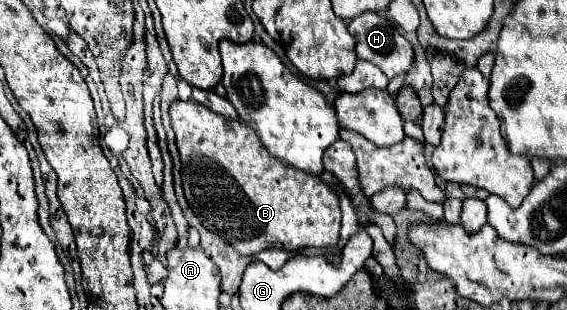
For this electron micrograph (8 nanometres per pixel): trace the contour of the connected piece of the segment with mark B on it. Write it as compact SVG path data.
M172 101L170 121L176 133L176 147L182 161L184 195L208 231L232 243L240 255L256 255L268 247L280 247L286 251L296 251L302 247L334 251L338 247L342 219L340 199L316 175L280 163L280 159L264 151L258 135L244 121L224 119L196 101Z

